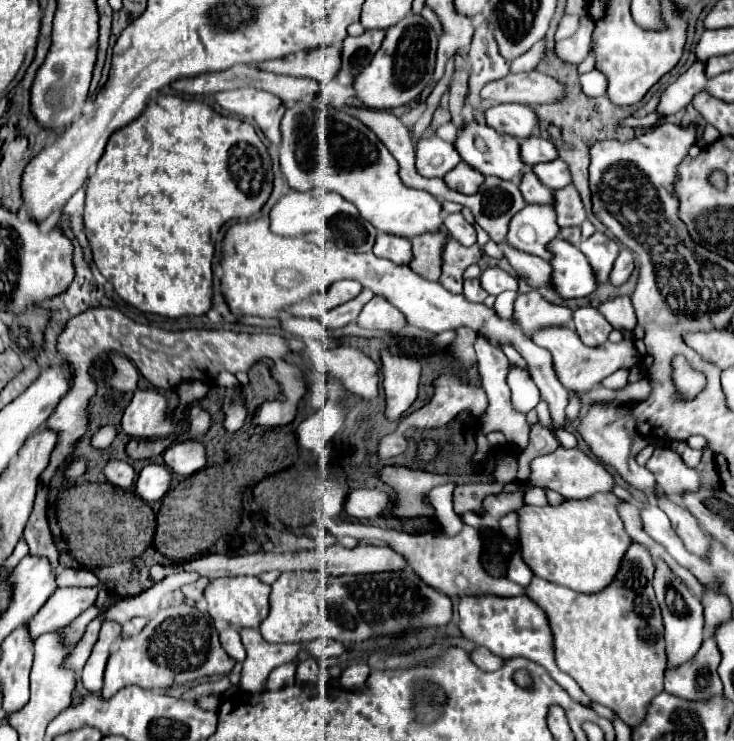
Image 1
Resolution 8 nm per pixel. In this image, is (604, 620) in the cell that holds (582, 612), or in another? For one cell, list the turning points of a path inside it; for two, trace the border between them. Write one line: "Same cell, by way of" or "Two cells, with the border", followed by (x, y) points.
Same cell, by way of (593, 622)

